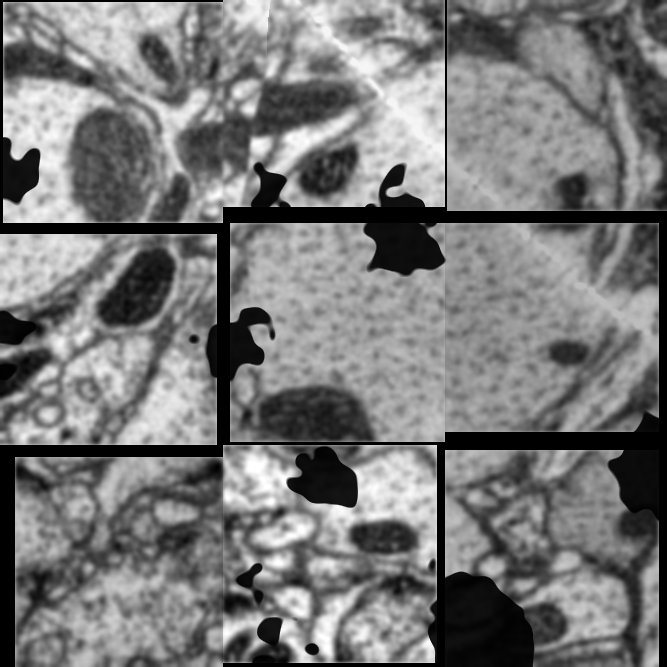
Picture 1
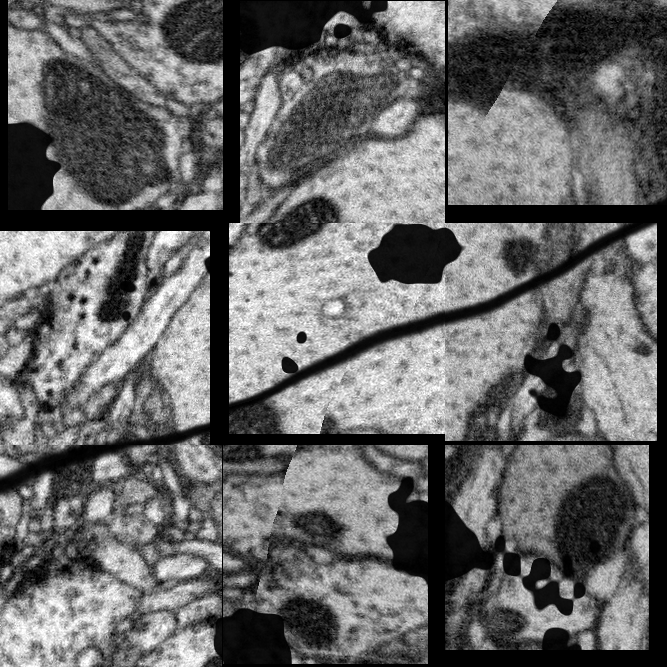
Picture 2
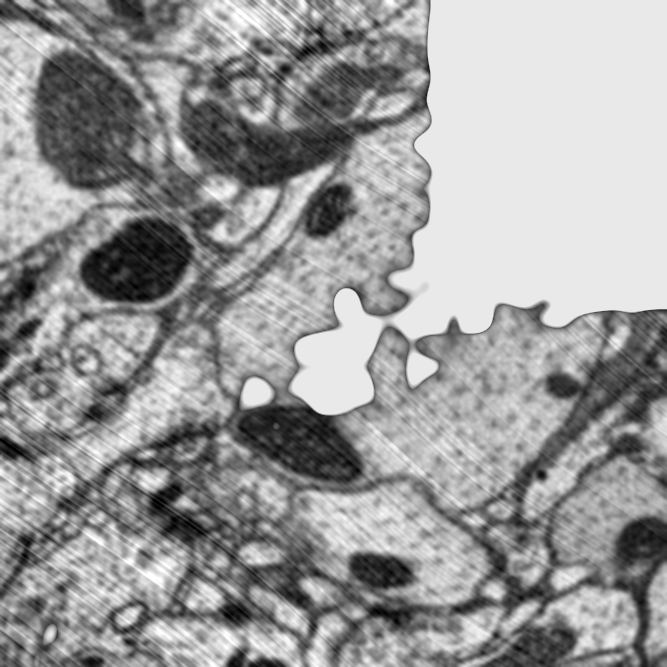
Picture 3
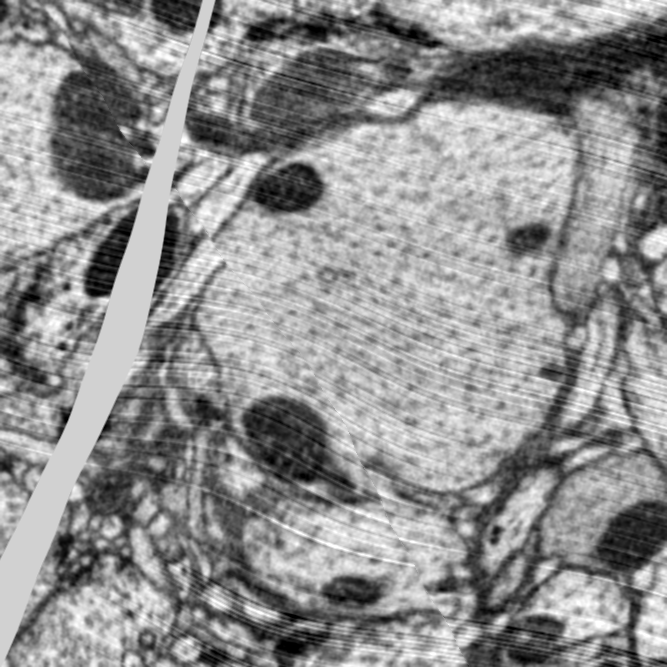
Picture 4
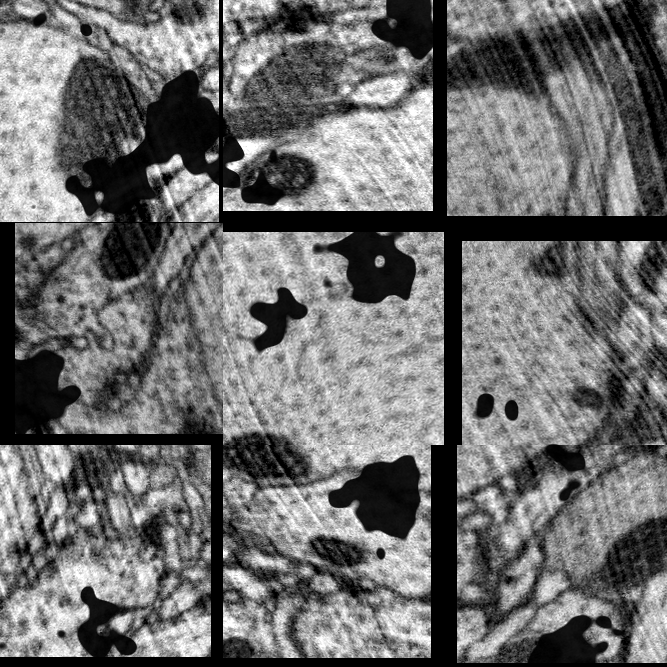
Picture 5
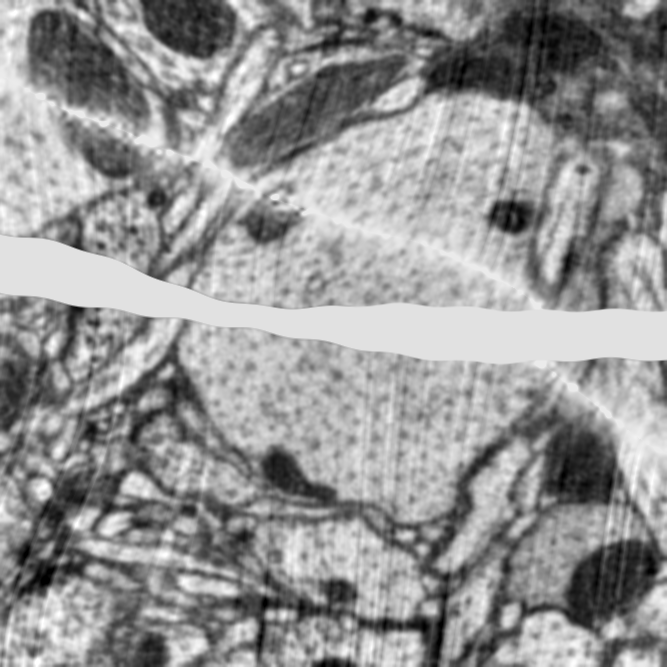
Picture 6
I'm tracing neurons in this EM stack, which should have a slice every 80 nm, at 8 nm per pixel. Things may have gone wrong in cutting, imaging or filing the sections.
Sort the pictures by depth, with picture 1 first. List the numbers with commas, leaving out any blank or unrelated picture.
1, 3, 5, 4, 2, 6

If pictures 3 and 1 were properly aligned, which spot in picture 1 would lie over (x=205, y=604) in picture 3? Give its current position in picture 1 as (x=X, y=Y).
(x=218, y=650)

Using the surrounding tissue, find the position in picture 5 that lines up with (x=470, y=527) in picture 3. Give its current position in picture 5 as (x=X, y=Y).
(x=466, y=516)

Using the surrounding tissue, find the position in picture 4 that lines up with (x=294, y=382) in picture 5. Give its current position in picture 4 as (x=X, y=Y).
(x=318, y=332)

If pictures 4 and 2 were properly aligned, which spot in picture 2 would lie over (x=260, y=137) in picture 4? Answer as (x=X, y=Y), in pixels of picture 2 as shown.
(x=285, y=174)

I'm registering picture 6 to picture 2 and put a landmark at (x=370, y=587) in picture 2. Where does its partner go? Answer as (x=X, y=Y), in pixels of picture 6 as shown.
(x=385, y=650)

